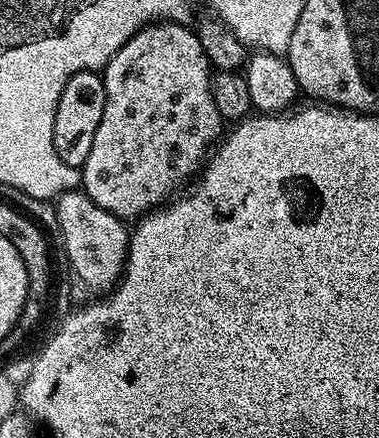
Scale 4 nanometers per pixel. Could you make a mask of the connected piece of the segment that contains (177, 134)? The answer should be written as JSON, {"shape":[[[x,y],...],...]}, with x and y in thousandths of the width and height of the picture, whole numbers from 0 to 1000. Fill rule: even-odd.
{"shape":[[[420,48],[393,53],[388,62],[372,62],[280,144],[266,176],[274,185],[274,267],[264,267],[264,285],[253,292],[253,315],[243,320],[243,342],[232,347],[232,368],[222,368],[222,377],[211,386],[216,395],[211,427],[243,461],[264,468],[264,477],[285,477],[285,486],[296,486],[309,500],[354,505],[430,470],[472,434],[467,427],[478,418],[499,420],[525,397],[528,384],[541,374],[559,338],[578,324],[591,299],[591,276],[580,267],[580,258],[570,249],[570,231],[559,221],[554,201],[559,155],[538,121],[538,103],[528,103],[522,91],[520,68],[504,66],[488,53]]]}

